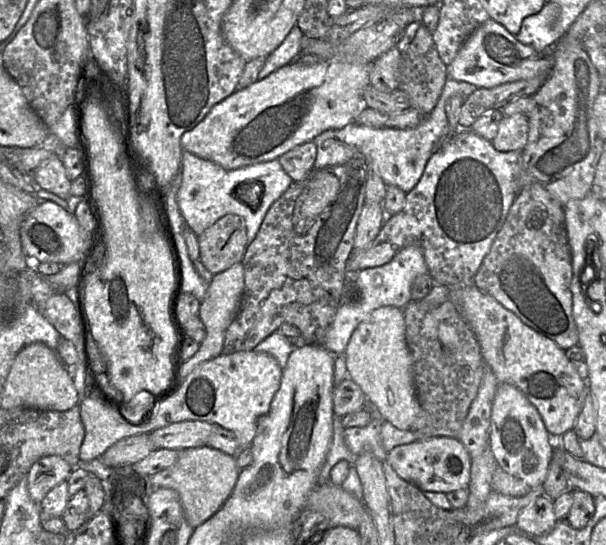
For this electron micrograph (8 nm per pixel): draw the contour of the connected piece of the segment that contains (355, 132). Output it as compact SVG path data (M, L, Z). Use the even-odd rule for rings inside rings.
M447 77L442 94L434 110L416 127L411 129L372 128L354 121L340 129L330 129L314 138L317 155L315 170L344 164L355 154L364 155L368 167L373 169L387 186L397 186L406 194L419 182L428 161L447 128L446 103L454 95L470 96L478 88L466 82Z

